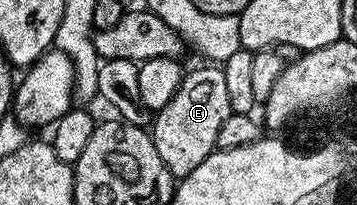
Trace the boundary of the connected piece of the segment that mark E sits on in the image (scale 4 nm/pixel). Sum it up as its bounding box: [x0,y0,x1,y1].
[152,66,230,178]

